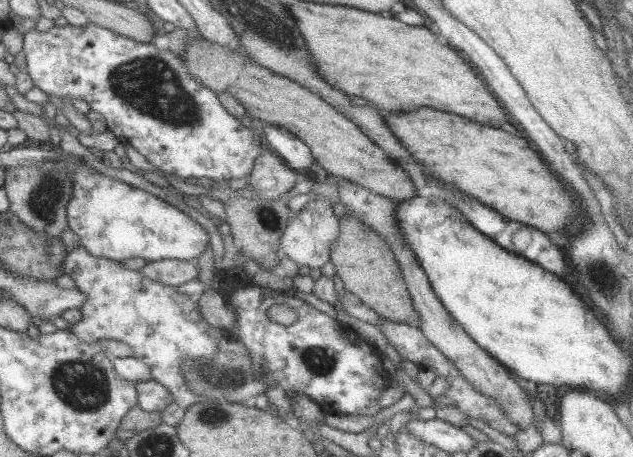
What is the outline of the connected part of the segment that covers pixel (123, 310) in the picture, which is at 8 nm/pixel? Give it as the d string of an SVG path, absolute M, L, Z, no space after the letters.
M80 244L67 252L64 273L76 283L76 289L86 294L86 303L79 308L81 320L71 332L87 343L112 339L131 348L133 357L151 370L151 379L166 388L173 402L187 409L195 403L210 403L204 395L194 395L186 389L179 364L184 359L211 360L217 342L209 338L210 326L202 319L195 297L179 294L176 288L150 281L138 271L122 268L120 262L94 257Z

